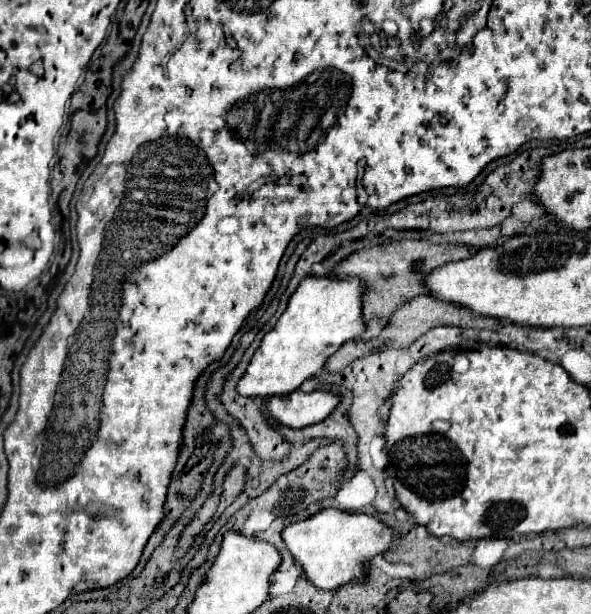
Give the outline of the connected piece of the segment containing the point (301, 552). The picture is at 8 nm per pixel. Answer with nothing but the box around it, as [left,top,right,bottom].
[282,508,396,590]

